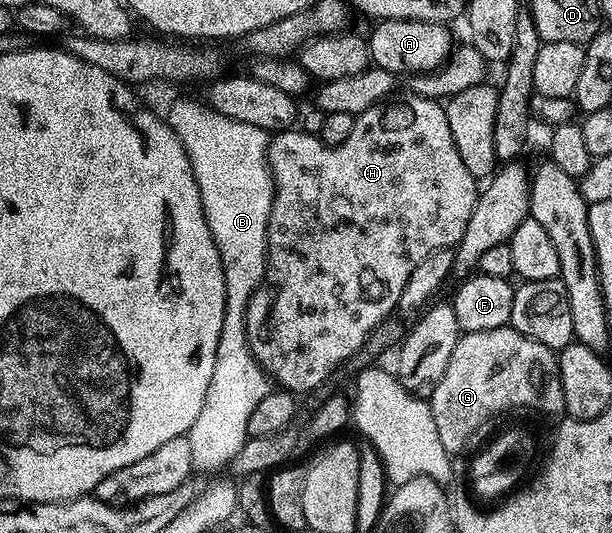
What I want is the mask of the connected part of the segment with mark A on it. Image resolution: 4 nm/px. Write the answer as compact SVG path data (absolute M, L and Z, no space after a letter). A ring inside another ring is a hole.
M383 19L371 35L370 62L373 66L392 73L395 77L413 76L415 73L436 71L455 50L456 42L450 36L450 27L444 23L429 23L415 19Z

